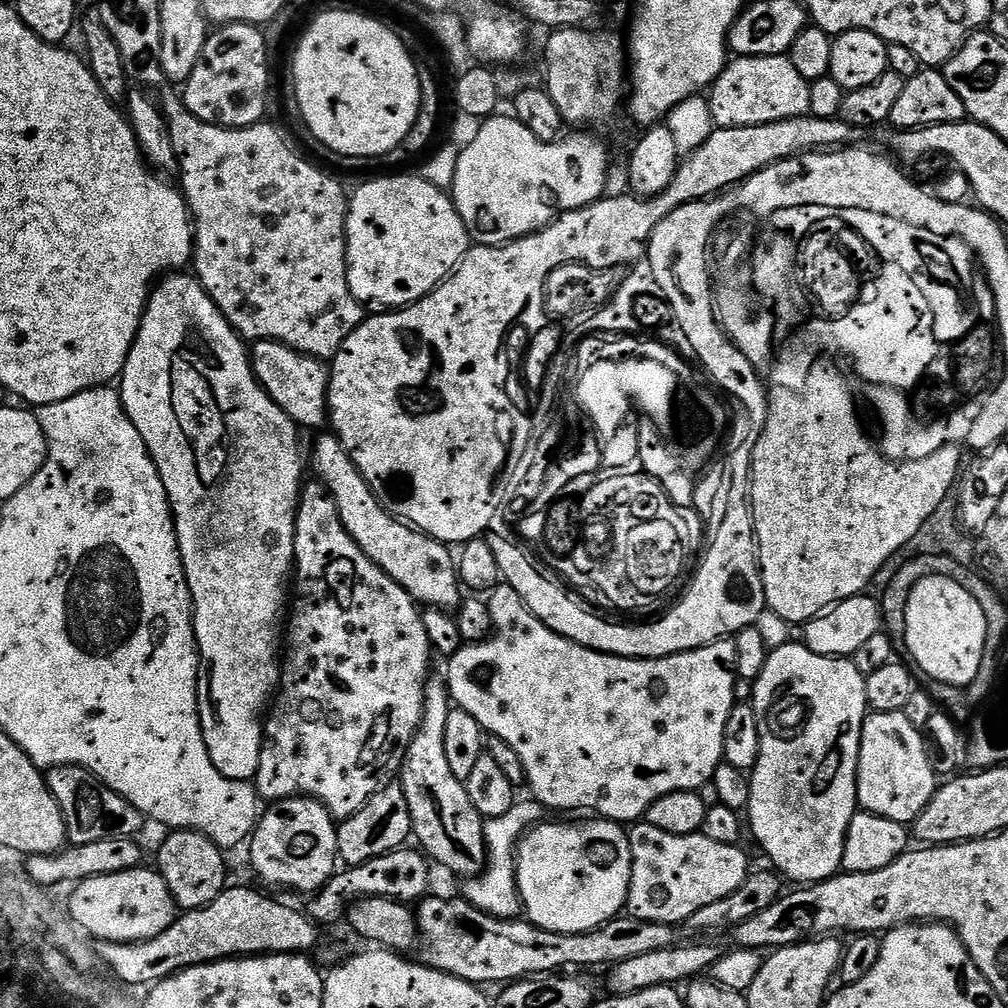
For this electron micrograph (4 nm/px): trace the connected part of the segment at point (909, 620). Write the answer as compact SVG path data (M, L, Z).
M922 576L920 577L915 588L912 589L909 598L908 605L904 608L904 648L906 652L916 659L915 667L925 673L923 674L927 679L937 680L943 684L948 684L951 688L967 688L968 685L974 681L980 679L980 668L986 662L986 649L988 648L988 615L982 610L982 606L978 606L978 602L974 598L974 594L970 594L970 590L966 590L961 586L959 579L952 576Z

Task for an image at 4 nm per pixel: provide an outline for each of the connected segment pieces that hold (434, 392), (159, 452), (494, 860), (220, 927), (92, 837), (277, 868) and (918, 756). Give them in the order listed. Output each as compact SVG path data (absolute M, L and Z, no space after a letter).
M811 114L807 116L795 116L789 120L779 120L769 124L755 124L754 126L734 126L733 128L716 128L698 150L687 153L679 161L674 178L662 194L650 196L647 198L637 198L635 195L612 196L601 198L586 205L585 208L575 208L572 212L560 212L556 219L541 228L539 232L532 232L529 236L523 236L517 240L512 240L508 244L476 244L469 247L468 252L461 260L460 265L455 272L448 277L444 283L434 289L428 296L423 296L417 304L409 304L407 308L399 310L388 310L383 314L372 314L365 319L364 323L359 324L352 333L342 342L342 346L336 351L335 356L330 361L330 375L328 377L328 415L330 417L330 428L334 435L342 442L342 446L350 454L354 466L362 473L368 484L375 483L381 485L382 478L389 473L408 473L411 476L412 483L415 485L415 491L411 494L411 499L407 503L391 504L392 508L397 510L395 517L404 521L405 524L412 525L417 532L424 532L427 536L434 537L441 544L449 546L463 546L472 540L481 539L493 527L494 521L498 516L498 504L492 501L492 491L496 488L496 479L500 476L500 471L504 468L504 463L508 460L509 445L503 444L501 440L496 440L495 413L500 411L500 400L505 393L509 391L504 385L505 376L505 351L504 340L501 333L507 328L513 327L517 323L519 316L528 308L528 303L544 292L544 283L551 271L556 270L563 264L573 266L583 266L590 270L609 270L619 268L624 265L632 264L635 260L643 261L646 256L648 240L652 237L652 232L674 210L678 210L687 204L693 204L695 200L707 200L723 193L725 190L731 190L743 180L753 176L755 172L761 172L766 166L777 164L783 160L789 160L792 156L801 156L804 152L814 152L817 150L832 150L837 146L848 146L853 143L854 129L848 123L839 118L831 120L830 118L818 118Z
M190 274L165 275L153 287L148 304L144 308L144 317L140 320L136 340L132 343L132 349L124 363L124 371L118 377L118 391L130 422L134 422L138 434L142 434L142 442L146 442L146 450L152 456L154 466L162 478L162 486L166 486L168 504L172 507L172 518L176 522L176 541L180 547L182 566L192 595L192 625L196 631L196 645L200 651L200 679L196 682L196 701L200 711L200 729L204 735L206 750L210 754L210 762L214 762L214 766L226 778L255 781L260 748L264 744L266 709L280 687L282 637L286 632L290 577L293 575L296 559L296 510L300 506L302 481L305 479L304 468L306 472L306 452L300 449L301 433L297 424L282 410L282 406L274 403L270 394L266 394L266 390L258 382L252 369L249 345L232 329L230 322L226 322L226 318L220 313L210 294L206 294L200 281Z
M525 798L510 810L506 810L502 818L485 823L484 841L488 847L488 858L484 871L465 883L468 885L462 892L463 899L481 912L487 912L489 916L498 916L502 920L511 920L521 915L520 892L516 888L516 849L524 833L532 831L541 823L545 819L544 815L546 815L544 805L536 803L531 798Z
M228 886L214 902L177 915L176 921L158 938L139 940L135 944L102 940L95 949L100 963L121 985L151 986L176 972L199 964L213 964L216 960L265 954L308 954L312 947L315 949L321 943L320 932L307 911L300 909L299 912L288 904L279 904L252 888Z
M73 764L49 768L46 779L50 794L58 802L60 813L64 816L69 845L102 842L102 838L130 840L139 837L139 832L143 830L144 824L146 825L146 817L134 805L128 800L123 800L113 788L105 786L84 768L76 768Z
M303 794L273 803L269 808L272 809L261 815L250 837L252 864L257 874L268 884L297 888L307 894L319 892L338 868L337 821L320 801Z
M872 712L865 716L856 771L859 807L905 826L915 822L938 787L938 774L932 769L927 747L925 733L914 727L903 712Z

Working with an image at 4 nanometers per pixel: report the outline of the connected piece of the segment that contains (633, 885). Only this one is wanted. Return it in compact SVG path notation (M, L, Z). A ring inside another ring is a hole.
M646 822L631 829L628 841L632 851L632 873L626 912L631 919L683 925L702 906L734 894L750 875L748 856L743 847L710 842L703 834L679 836Z

